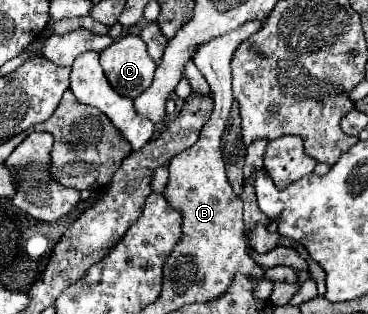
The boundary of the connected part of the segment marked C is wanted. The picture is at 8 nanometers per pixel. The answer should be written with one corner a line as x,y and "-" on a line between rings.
126,35
114,41
100,53
100,63
114,91
128,99
142,95
156,71
156,63
146,53
146,45
138,35

